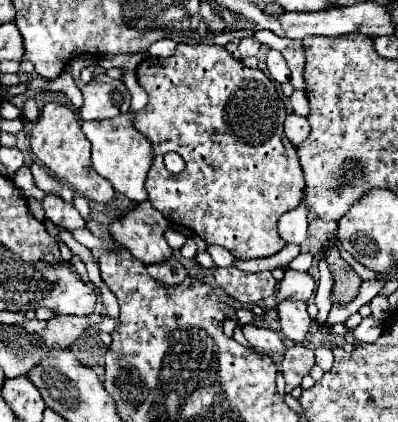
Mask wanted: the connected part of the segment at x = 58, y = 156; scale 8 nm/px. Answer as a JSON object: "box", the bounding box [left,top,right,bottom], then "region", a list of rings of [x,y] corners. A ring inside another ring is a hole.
{"box":[30,103,114,203],"region":[[[46,103],[40,119],[36,121],[32,135],[30,135],[30,147],[36,153],[36,157],[46,165],[46,169],[60,181],[68,183],[72,189],[76,189],[82,197],[94,201],[94,203],[108,203],[114,197],[114,187],[100,177],[90,163],[90,143],[80,131],[80,123],[72,109],[66,105]]]}

